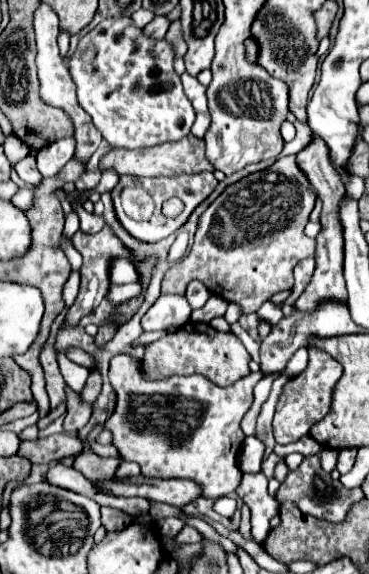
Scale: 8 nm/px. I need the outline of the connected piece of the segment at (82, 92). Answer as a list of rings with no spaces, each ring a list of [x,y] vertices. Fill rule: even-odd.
[[[126,17],[126,19],[104,19],[102,23],[98,23],[98,25],[94,27],[94,31],[88,31],[88,33],[80,39],[76,53],[70,57],[70,75],[72,75],[72,79],[74,79],[76,87],[78,87],[78,89],[76,89],[76,93],[78,93],[78,103],[80,103],[80,107],[92,117],[92,123],[96,125],[96,129],[102,133],[102,137],[104,137],[112,147],[116,147],[116,149],[146,149],[146,147],[154,147],[154,145],[162,145],[162,143],[180,141],[180,139],[184,139],[184,137],[190,135],[190,127],[192,127],[192,123],[194,123],[194,109],[192,109],[192,103],[188,101],[188,97],[186,97],[184,91],[182,91],[180,77],[176,75],[172,63],[174,63],[174,53],[172,53],[172,49],[168,47],[168,43],[166,43],[164,39],[154,41],[154,39],[142,35],[142,29],[134,27],[132,21],[130,21],[130,17]],[[90,47],[94,47],[96,53],[94,53],[92,59],[84,59],[84,51],[90,49]]]

